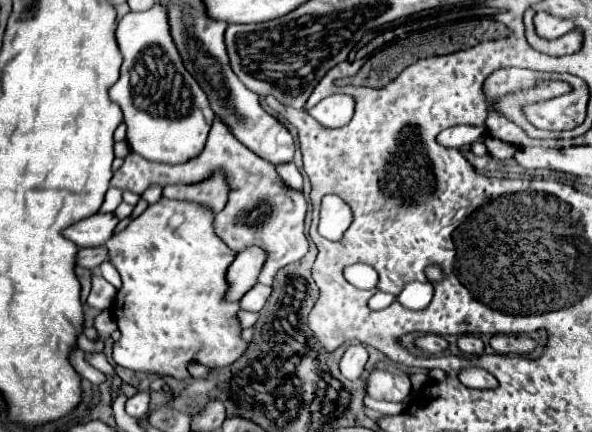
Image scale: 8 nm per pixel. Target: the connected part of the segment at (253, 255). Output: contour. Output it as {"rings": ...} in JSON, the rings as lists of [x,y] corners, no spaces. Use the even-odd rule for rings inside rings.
{"rings":[[[248,246],[240,252],[240,256],[232,262],[232,268],[228,268],[228,284],[232,284],[228,300],[240,300],[256,284],[266,256],[268,252],[260,246]]]}

